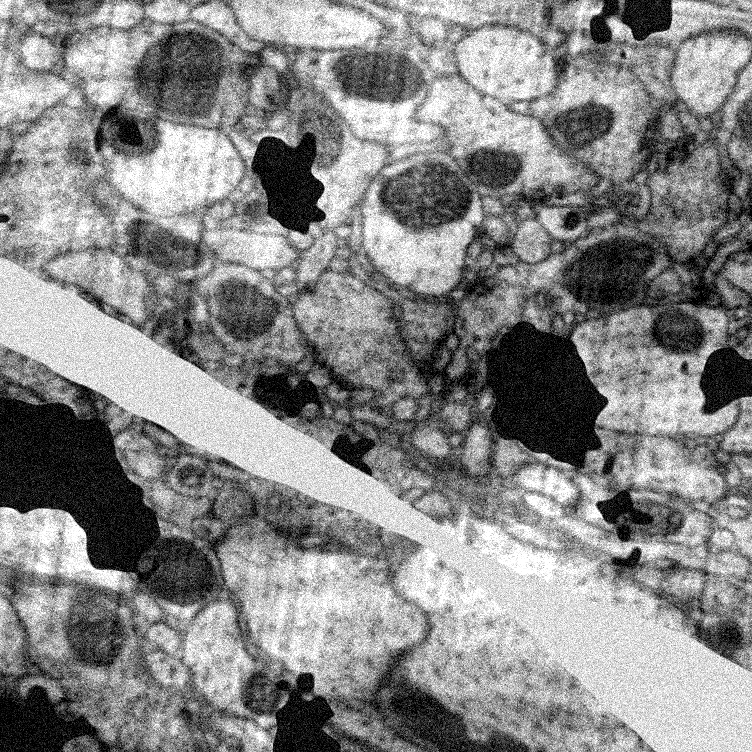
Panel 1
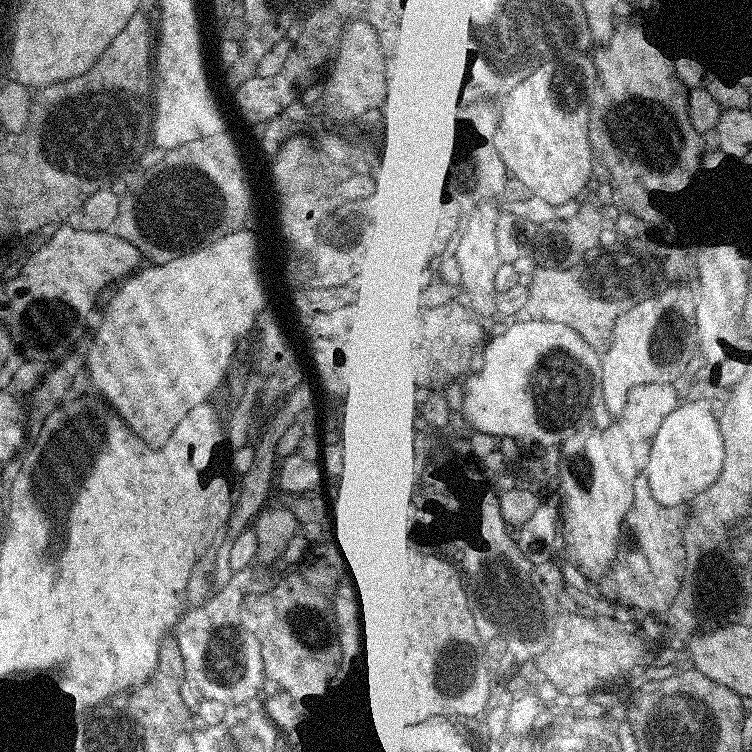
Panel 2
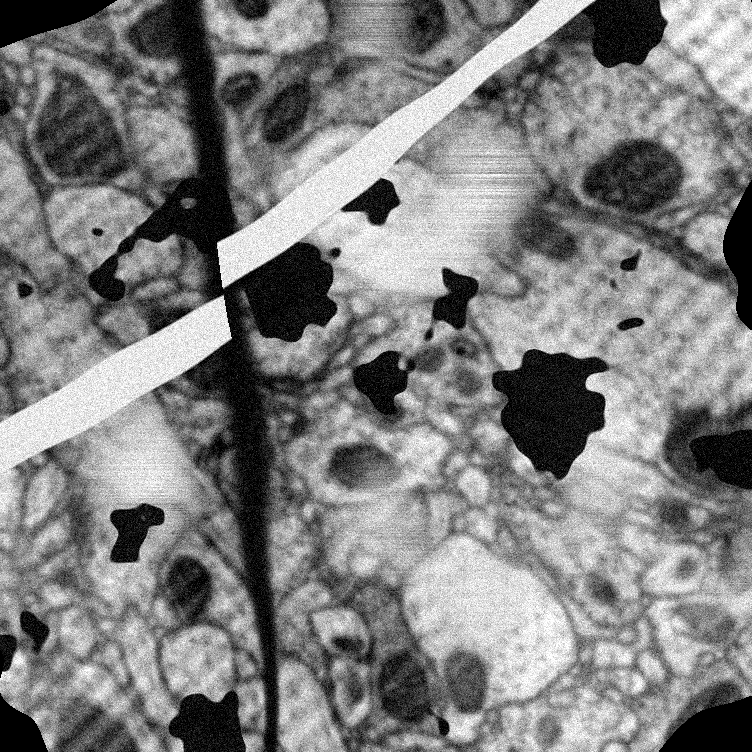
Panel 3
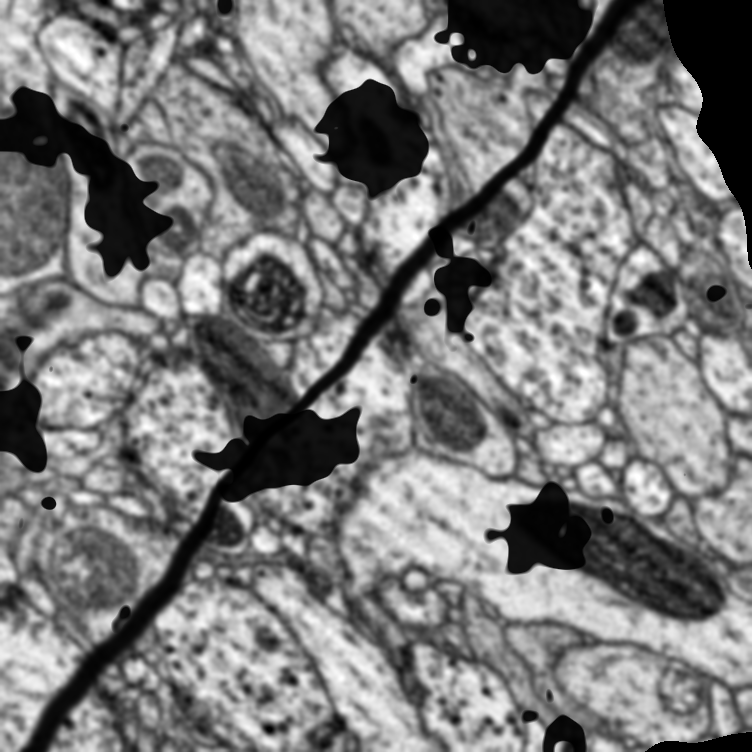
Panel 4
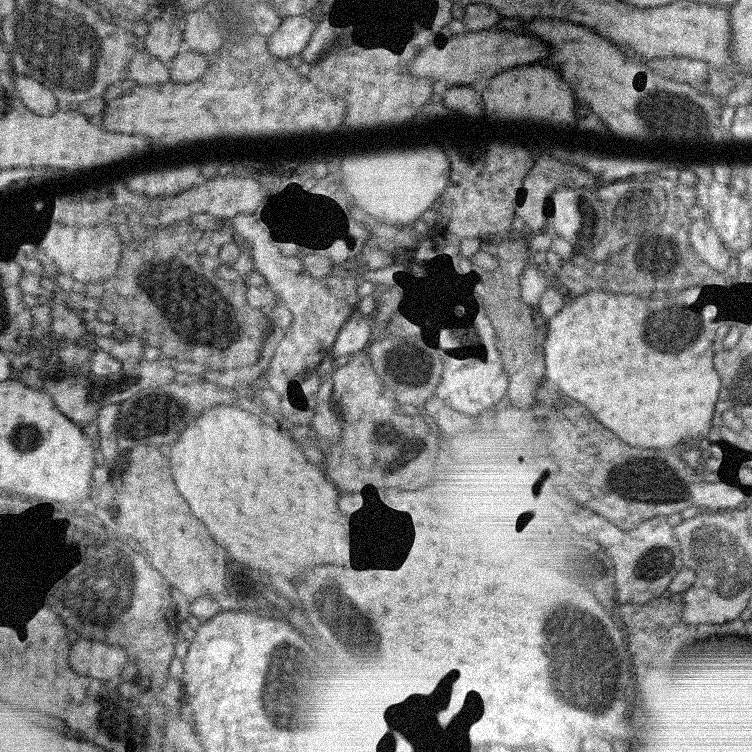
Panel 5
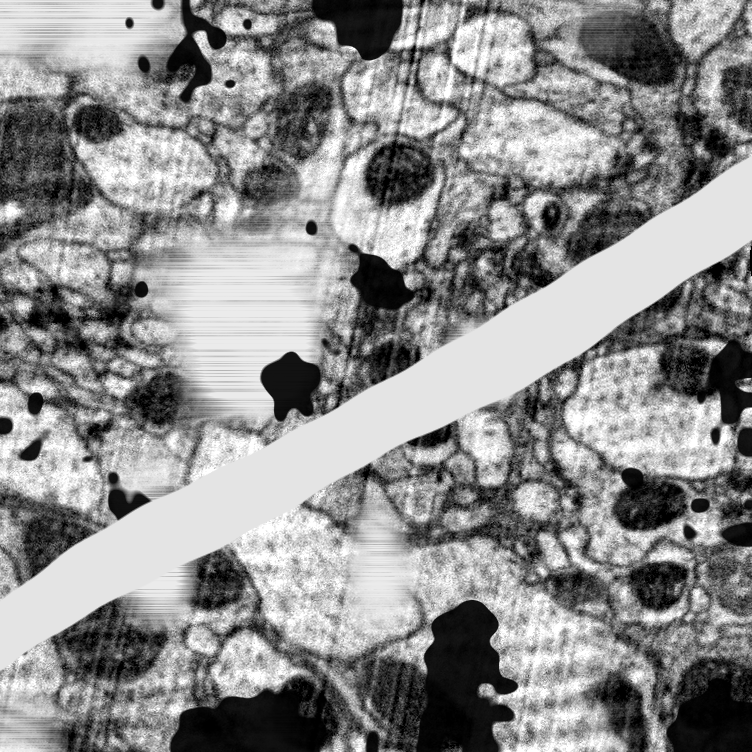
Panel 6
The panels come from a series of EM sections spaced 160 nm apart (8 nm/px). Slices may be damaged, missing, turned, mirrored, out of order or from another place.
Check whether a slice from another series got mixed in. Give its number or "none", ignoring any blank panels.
4

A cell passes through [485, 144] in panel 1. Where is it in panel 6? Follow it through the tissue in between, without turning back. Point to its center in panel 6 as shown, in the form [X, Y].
[552, 150]

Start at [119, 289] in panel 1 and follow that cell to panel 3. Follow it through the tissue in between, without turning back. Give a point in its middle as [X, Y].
[169, 151]

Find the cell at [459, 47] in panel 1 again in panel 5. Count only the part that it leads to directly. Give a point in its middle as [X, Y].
[530, 108]

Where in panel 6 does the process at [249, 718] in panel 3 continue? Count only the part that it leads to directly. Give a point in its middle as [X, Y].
[604, 106]

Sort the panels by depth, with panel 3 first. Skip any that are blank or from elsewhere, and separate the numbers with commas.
3, 5, 6, 2, 1

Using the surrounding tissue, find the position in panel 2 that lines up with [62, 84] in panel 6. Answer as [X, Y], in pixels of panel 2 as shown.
[606, 52]

